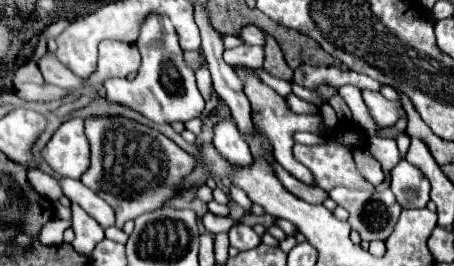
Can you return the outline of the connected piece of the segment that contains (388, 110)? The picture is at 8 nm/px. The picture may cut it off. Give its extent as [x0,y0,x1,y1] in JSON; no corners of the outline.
[362,90,402,126]

